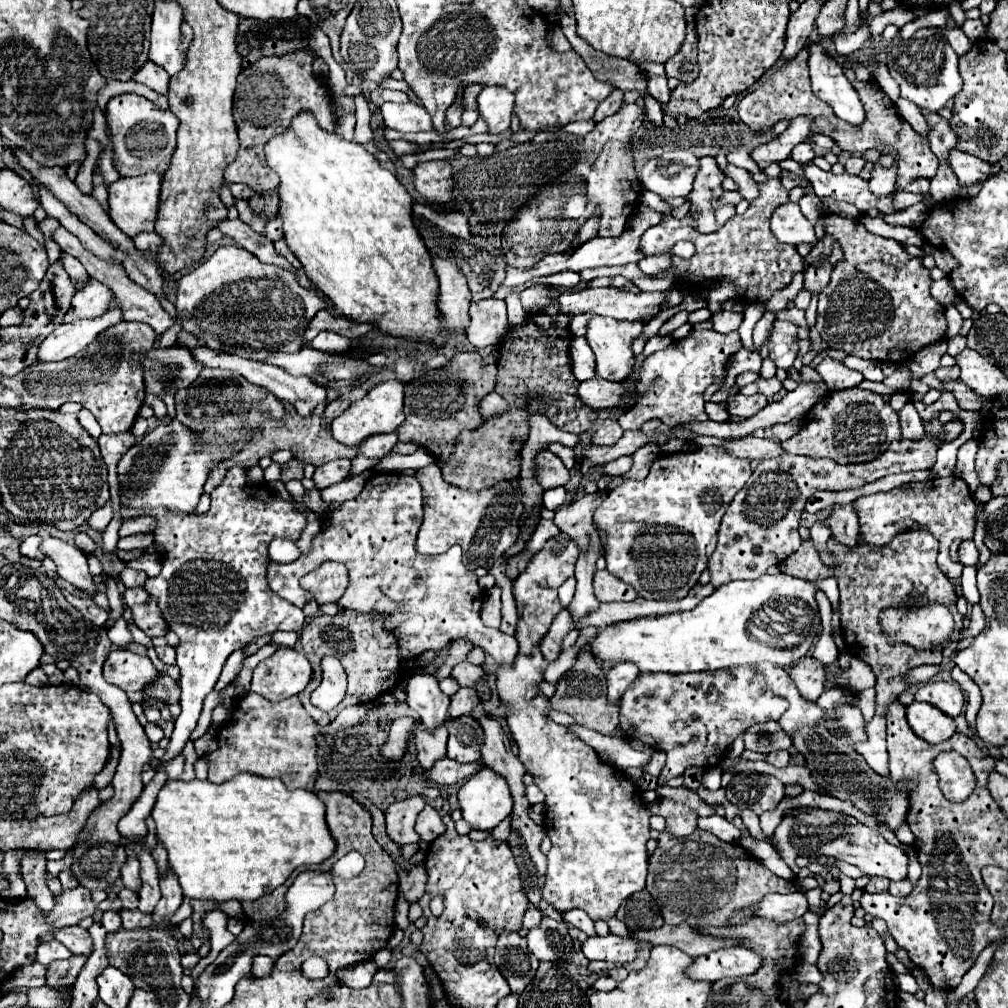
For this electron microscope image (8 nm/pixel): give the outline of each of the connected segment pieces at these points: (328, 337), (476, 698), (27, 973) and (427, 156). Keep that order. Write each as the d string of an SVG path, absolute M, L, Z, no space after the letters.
M322 332L322 334L318 334L310 342L310 346L316 348L316 350L322 350L322 352L336 352L336 354L340 354L340 352L348 350L350 340L342 338L340 334L334 334L334 332Z
M468 686L468 688L460 688L454 698L452 698L452 704L450 704L450 718L458 718L458 716L464 716L464 714L470 714L474 710L474 706L478 706L480 700L480 694L474 686Z
M34 962L30 966L22 966L10 974L6 980L6 988L14 986L44 986L46 984L46 968L40 962Z
M438 148L438 150L428 150L425 152L418 152L414 154L407 154L400 157L404 166L412 170L418 163L427 162L431 160L442 160L448 158L452 154L456 154L458 150L448 150L448 148Z

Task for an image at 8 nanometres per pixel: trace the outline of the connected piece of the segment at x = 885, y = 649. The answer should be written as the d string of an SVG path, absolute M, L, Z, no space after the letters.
M906 530L902 536L894 536L892 542L884 548L876 548L876 546L866 546L866 544L858 544L856 548L848 548L848 546L842 546L836 538L830 538L828 540L828 552L832 554L834 558L834 566L828 566L824 564L822 560L822 554L820 550L814 546L812 538L806 536L802 540L802 546L790 554L790 558L786 558L782 564L780 564L780 570L786 572L786 574L794 574L798 578L806 578L806 580L824 580L824 578L836 578L838 580L838 586L840 586L840 616L842 616L842 636L844 636L844 650L856 658L862 658L862 662L866 662L874 674L876 674L876 714L874 718L868 722L866 726L866 732L868 732L868 742L864 744L858 744L856 750L866 758L868 766L882 774L882 776L888 776L888 752L886 752L886 720L882 718L884 716L884 706L888 702L894 702L898 698L900 692L908 690L906 682L904 682L904 674L908 668L914 668L914 666L920 666L920 664L940 664L940 650L914 650L910 646L906 646L904 642L894 642L888 634L882 632L880 628L880 618L878 614L882 610L886 610L888 606L906 606L906 608L922 608L922 606L928 606L928 604L934 604L934 602L942 602L944 606L948 606L948 610L954 614L954 620L956 620L956 630L962 630L962 620L964 616L958 614L956 610L956 600L958 600L958 592L954 588L954 584L942 574L942 570L938 570L938 564L936 564L936 556L938 556L938 540L926 532L926 530Z

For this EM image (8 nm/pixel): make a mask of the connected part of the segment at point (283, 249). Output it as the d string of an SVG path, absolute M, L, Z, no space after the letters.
M278 240L278 242L274 242L274 248L276 248L276 252L280 254L280 256L284 256L294 268L300 268L300 262L298 262L298 258L290 252L290 248L288 248L288 244L284 242L284 240Z

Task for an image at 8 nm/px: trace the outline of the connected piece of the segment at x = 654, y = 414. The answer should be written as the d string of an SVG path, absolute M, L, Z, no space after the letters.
M698 330L676 344L650 354L640 366L640 378L636 382L638 404L624 410L618 418L622 430L640 430L642 424L658 418L666 426L686 422L706 422L704 392L708 386L718 382L718 376L726 376L726 364L732 354L742 348L738 332L718 334L714 330Z

